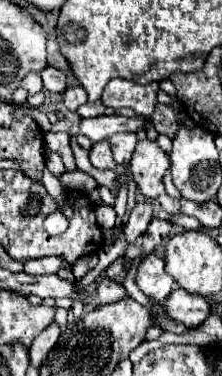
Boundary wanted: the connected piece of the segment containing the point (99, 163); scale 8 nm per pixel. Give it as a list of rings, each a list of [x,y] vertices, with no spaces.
[[[107,140],[105,142],[95,142],[93,148],[89,150],[89,158],[91,158],[91,164],[95,168],[99,168],[99,170],[113,170],[117,166],[113,162],[113,156],[111,156]]]

